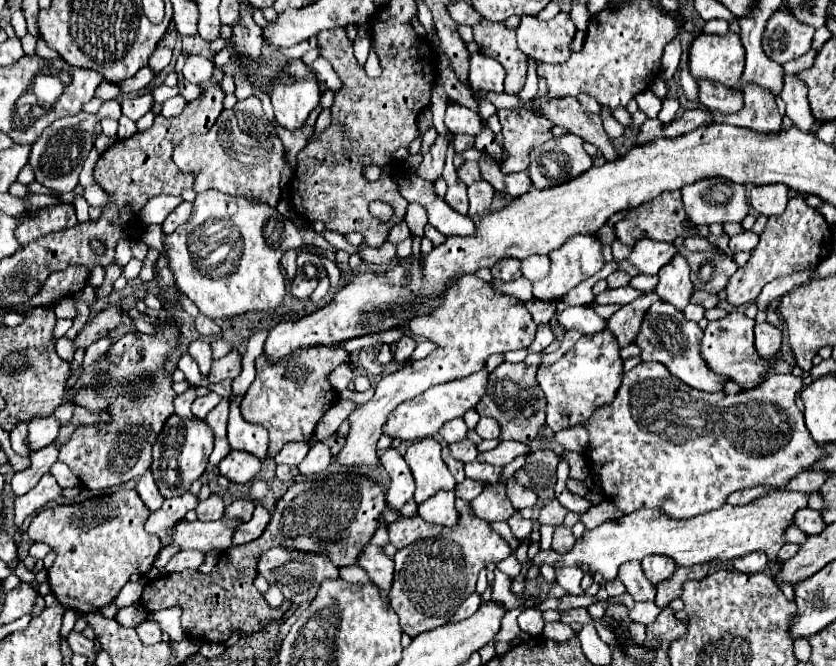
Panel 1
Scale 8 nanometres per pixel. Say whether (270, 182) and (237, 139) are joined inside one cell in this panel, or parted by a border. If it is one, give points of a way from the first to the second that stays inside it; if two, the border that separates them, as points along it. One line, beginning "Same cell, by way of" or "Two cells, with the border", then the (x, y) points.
Same cell, by way of (260, 151)

